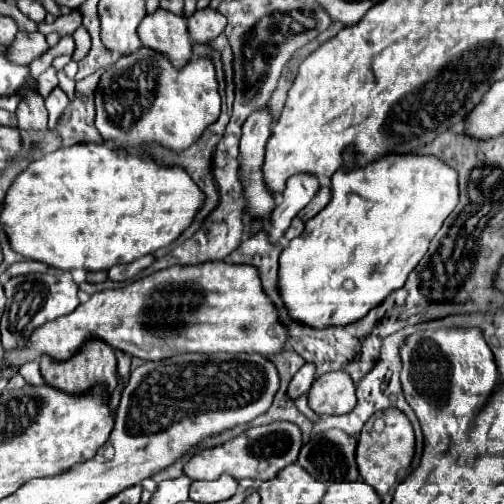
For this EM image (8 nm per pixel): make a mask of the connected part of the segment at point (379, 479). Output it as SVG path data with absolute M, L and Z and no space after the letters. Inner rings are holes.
M386 409L382 413L374 413L370 417L370 421L364 425L360 439L358 439L358 449L356 449L356 463L358 463L358 473L360 473L362 481L372 485L380 497L388 495L392 491L392 487L396 485L396 477L398 477L400 469L410 467L410 461L414 457L414 447L416 447L414 431L404 413L400 413L398 409ZM376 419L384 421L382 431L374 429Z

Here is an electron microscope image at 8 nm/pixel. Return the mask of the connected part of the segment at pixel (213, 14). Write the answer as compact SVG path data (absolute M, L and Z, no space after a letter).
M210 7L194 11L194 15L190 15L188 19L188 33L196 43L210 43L224 31L224 27L226 17Z

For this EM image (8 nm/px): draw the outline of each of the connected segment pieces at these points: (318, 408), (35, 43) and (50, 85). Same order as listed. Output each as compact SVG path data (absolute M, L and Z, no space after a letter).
M348 373L320 375L308 391L308 405L318 415L342 415L356 407L356 387Z
M39 31L34 33L18 32L7 52L7 59L19 65L29 65L49 49L46 37Z
M50 67L48 71L44 71L38 77L38 91L40 91L42 97L48 97L56 85L58 85L58 79L56 79L56 69L54 67Z

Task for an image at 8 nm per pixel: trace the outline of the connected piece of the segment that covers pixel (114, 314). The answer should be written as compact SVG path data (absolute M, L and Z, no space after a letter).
M206 261L204 265L172 265L160 269L148 277L136 279L126 287L110 289L94 293L86 303L80 303L72 313L54 319L42 327L38 327L26 349L16 349L4 355L2 363L8 365L24 365L28 361L38 359L42 353L48 353L56 361L70 359L80 345L90 339L98 337L106 341L110 347L122 349L128 355L140 357L144 361L158 361L168 359L180 353L260 353L260 355L278 355L286 347L288 327L278 321L278 309L270 303L268 295L262 289L260 271L254 265L234 265L224 261Z

